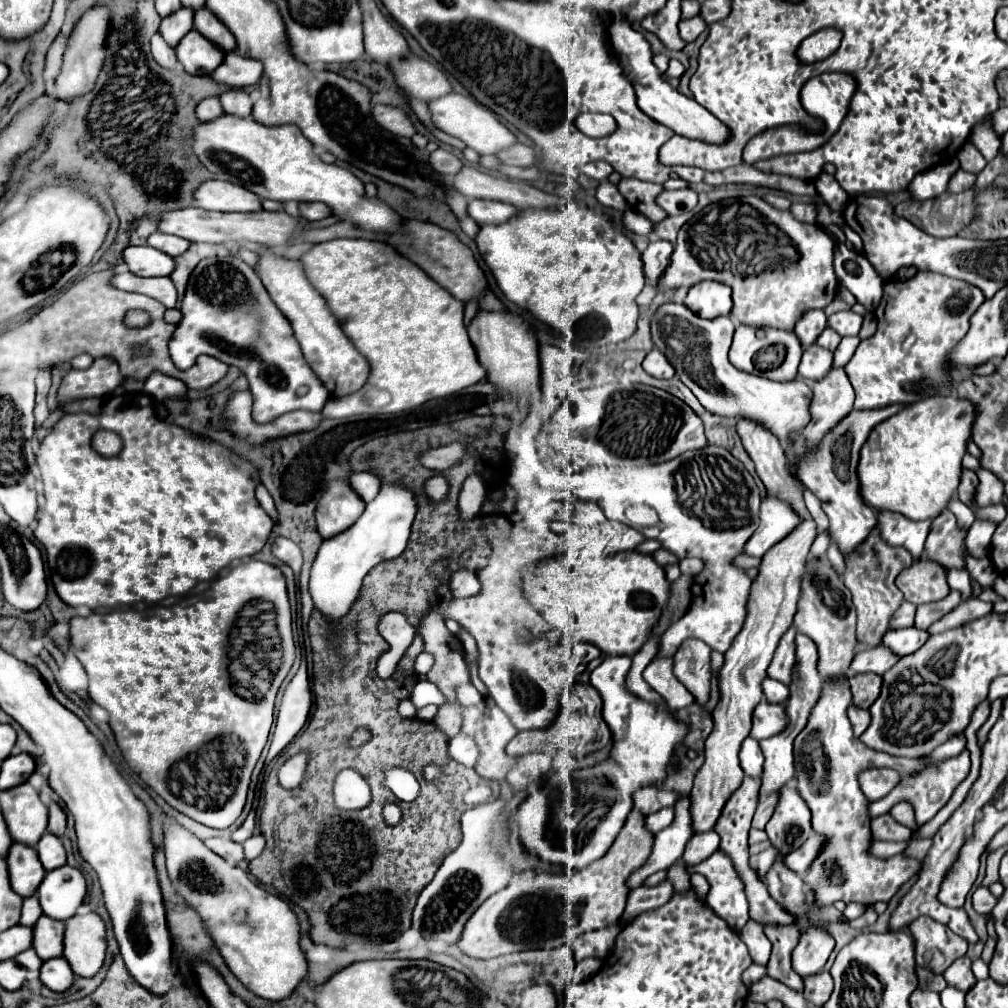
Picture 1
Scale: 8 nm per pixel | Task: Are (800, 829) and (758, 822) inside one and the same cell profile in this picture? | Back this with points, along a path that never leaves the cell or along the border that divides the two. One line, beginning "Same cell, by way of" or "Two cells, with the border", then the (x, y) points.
Two cells, with the border (765, 830), (766, 824), (774, 815), (776, 806), (778, 805), (779, 792)

